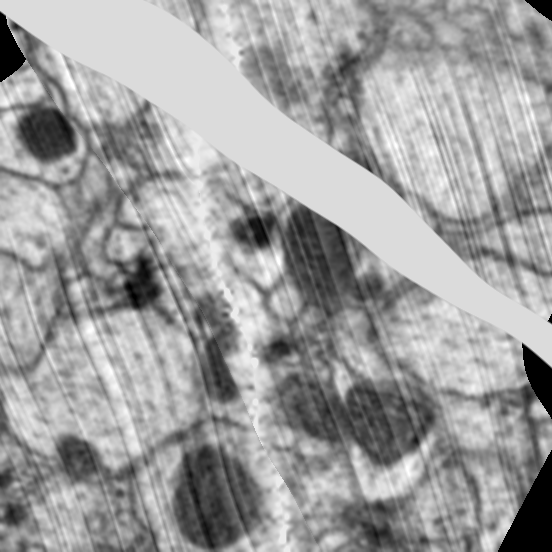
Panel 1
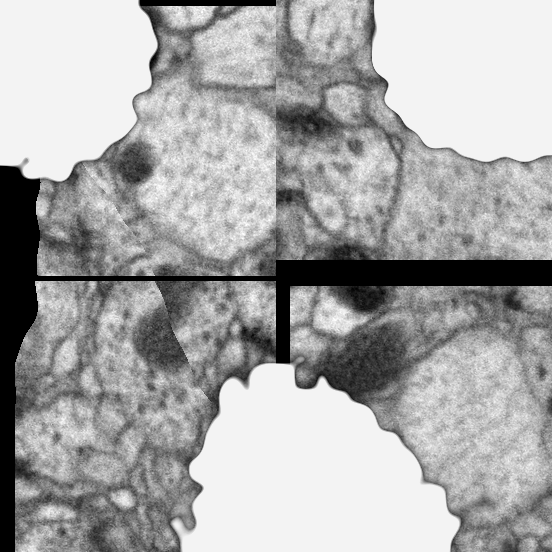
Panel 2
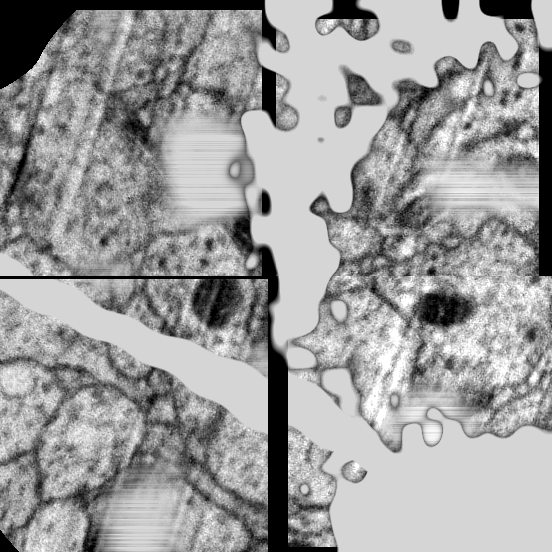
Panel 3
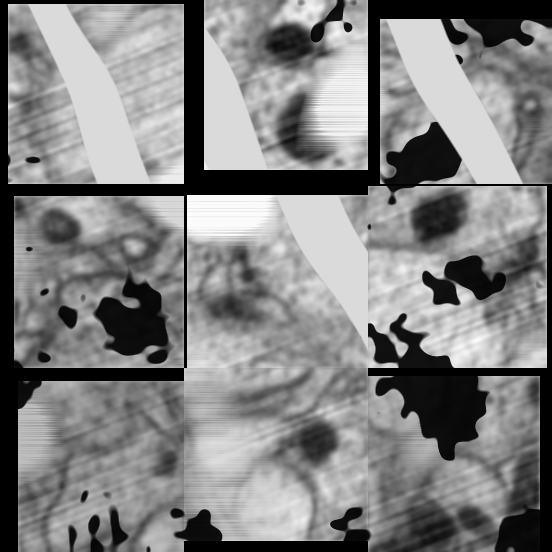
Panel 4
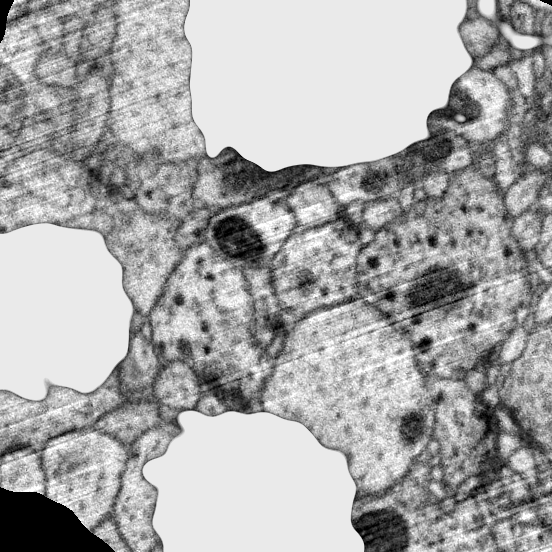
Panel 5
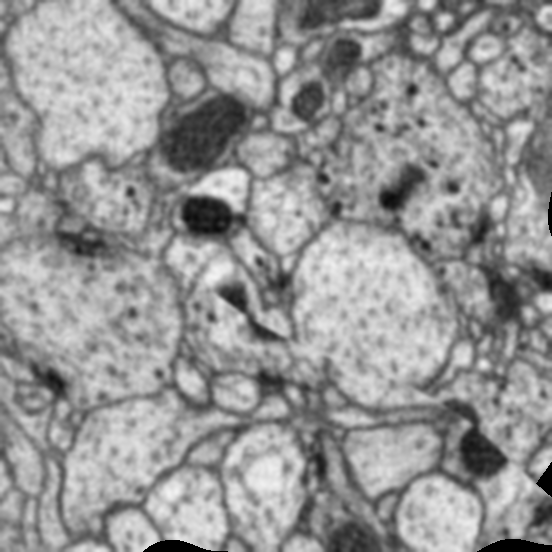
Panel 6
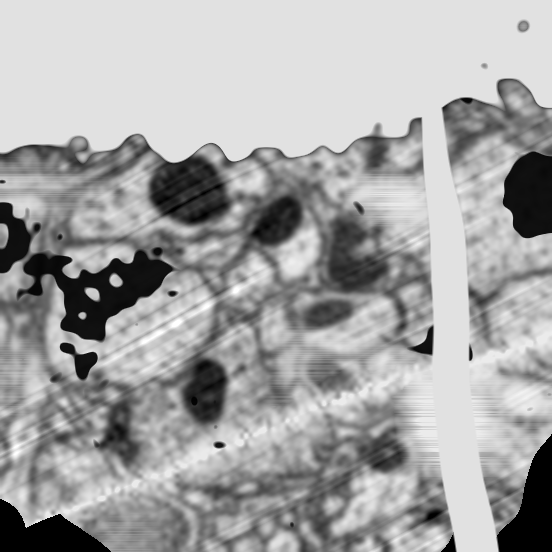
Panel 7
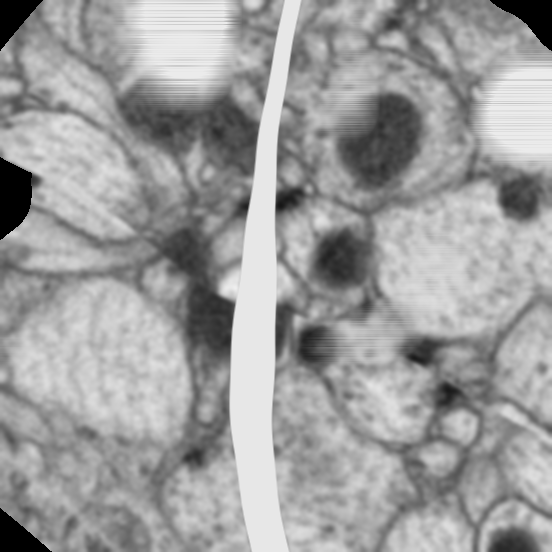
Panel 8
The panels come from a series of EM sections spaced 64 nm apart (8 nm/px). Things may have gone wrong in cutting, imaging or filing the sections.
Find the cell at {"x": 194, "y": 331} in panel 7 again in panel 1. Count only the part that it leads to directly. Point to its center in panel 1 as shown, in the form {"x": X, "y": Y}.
{"x": 109, "y": 385}

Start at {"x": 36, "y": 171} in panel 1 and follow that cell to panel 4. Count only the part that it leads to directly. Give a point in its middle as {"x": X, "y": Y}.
{"x": 177, "y": 545}

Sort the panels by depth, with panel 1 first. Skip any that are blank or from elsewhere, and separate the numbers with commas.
1, 8, 2, 5, 6, 3, 4, 7

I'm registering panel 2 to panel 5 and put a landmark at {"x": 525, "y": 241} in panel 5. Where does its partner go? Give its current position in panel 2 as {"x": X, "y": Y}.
{"x": 105, "y": 412}

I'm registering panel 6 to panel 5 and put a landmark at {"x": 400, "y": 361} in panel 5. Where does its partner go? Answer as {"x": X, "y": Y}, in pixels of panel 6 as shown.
{"x": 399, "y": 262}

